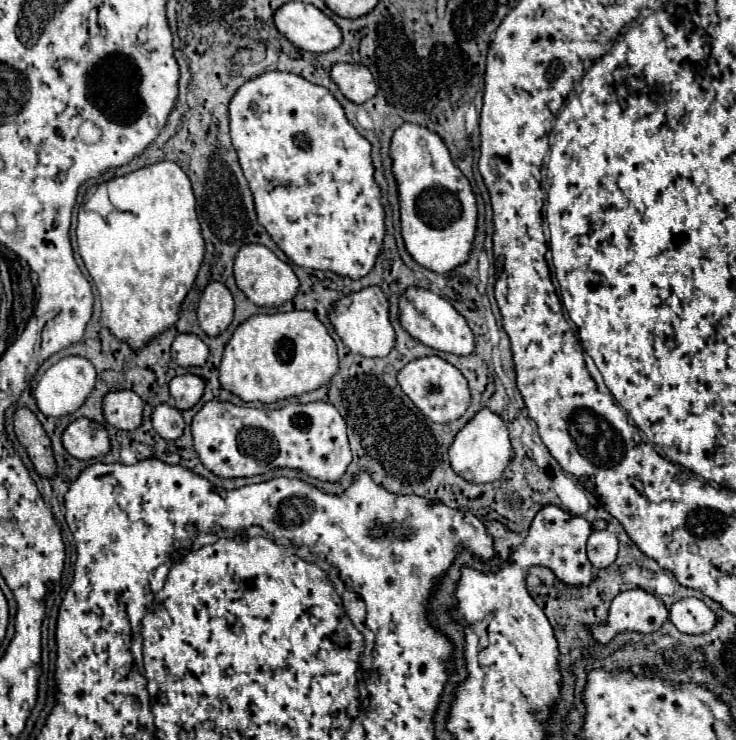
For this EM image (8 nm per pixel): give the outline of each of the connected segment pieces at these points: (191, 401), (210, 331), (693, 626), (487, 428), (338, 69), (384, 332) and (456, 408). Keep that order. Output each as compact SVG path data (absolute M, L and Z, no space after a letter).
M182 375L170 381L170 395L176 401L176 409L192 409L204 395L204 381L196 375Z
M212 281L202 293L198 305L198 323L208 337L216 337L226 331L234 317L234 301L226 285Z
M682 599L670 607L670 621L682 633L700 635L714 627L716 615L700 599Z
M486 407L480 409L480 413L472 421L468 421L468 425L460 429L460 433L456 435L454 443L450 445L448 457L454 473L470 483L482 485L500 479L512 457L512 445L510 445L506 423L490 409Z
M336 63L332 65L332 79L340 91L354 103L366 103L378 91L372 73L358 63Z
M366 287L336 301L330 313L330 321L352 353L362 357L386 357L394 349L396 333L390 323L390 303L380 287Z
M422 357L410 361L400 373L398 381L402 391L412 399L412 403L434 423L450 423L460 419L470 405L470 389L466 377L448 361L440 357Z

